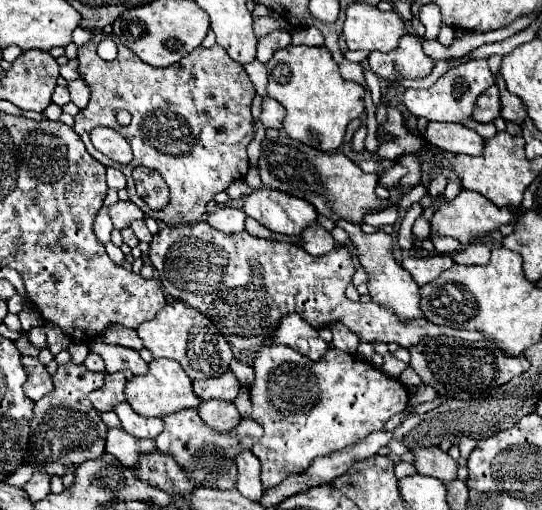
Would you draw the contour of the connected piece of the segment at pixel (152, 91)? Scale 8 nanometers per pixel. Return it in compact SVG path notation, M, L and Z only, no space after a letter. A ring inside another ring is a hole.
M96 32L90 44L78 48L80 72L90 86L92 96L88 106L74 118L74 132L82 138L88 152L104 166L114 166L114 162L92 146L90 132L98 126L120 132L134 152L134 160L122 166L130 200L144 210L144 214L168 226L198 222L214 194L226 190L230 182L244 178L248 172L246 146L254 138L250 104L256 92L246 70L240 64L234 64L218 44L212 48L198 46L180 62L166 68L154 68L120 44L114 34L108 38L118 44L118 56L116 60L106 62L96 54L96 48L104 38L104 34ZM118 108L130 112L132 122L128 126L118 124ZM218 126L224 126L224 132L218 132ZM140 164L154 168L166 180L170 188L170 202L166 208L152 210L146 202L140 202L132 180L132 168Z

